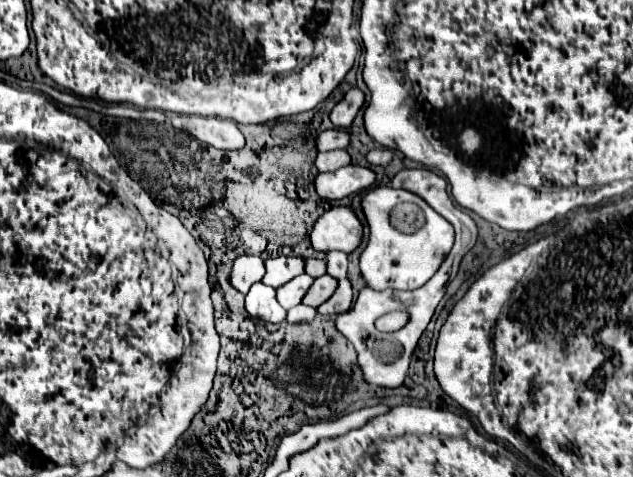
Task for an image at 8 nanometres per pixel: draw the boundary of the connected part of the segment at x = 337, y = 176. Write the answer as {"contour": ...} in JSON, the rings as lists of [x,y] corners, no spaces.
{"contour":[[[347,165],[331,173],[319,173],[315,177],[315,187],[319,197],[327,201],[337,201],[347,195],[369,189],[375,183],[375,171],[361,165]]]}

